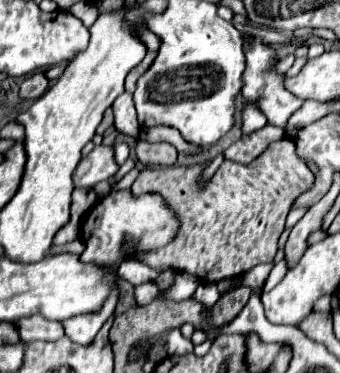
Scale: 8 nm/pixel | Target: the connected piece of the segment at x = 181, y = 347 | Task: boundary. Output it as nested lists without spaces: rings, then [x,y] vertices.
[[[179,328],[172,329],[168,337],[168,354],[170,356],[192,353],[193,349],[193,343],[182,336]]]

